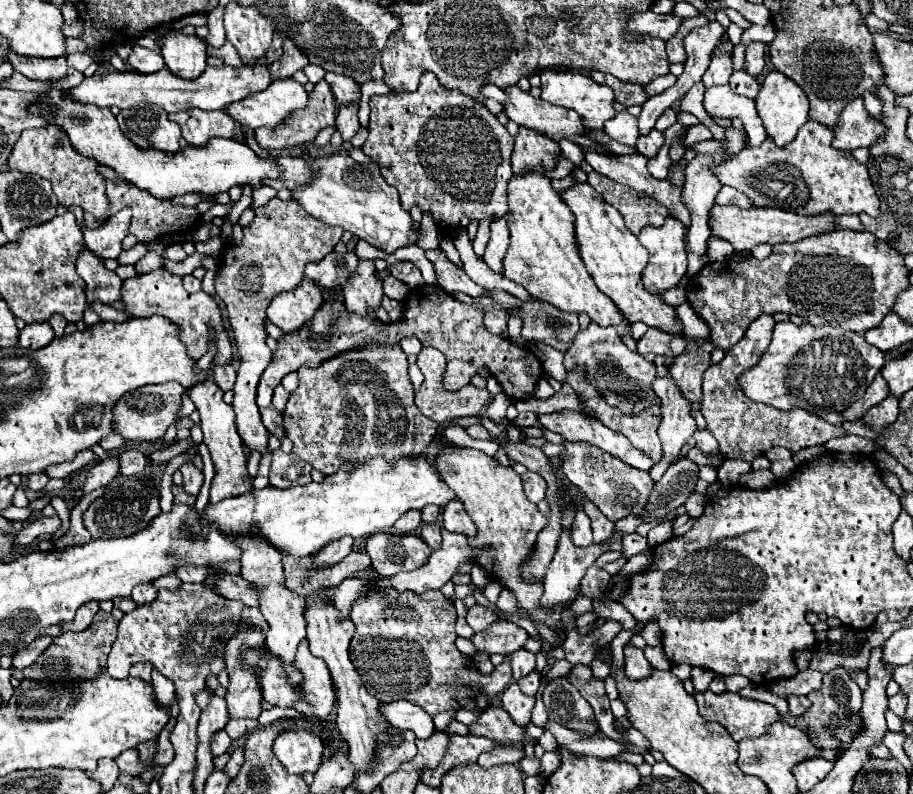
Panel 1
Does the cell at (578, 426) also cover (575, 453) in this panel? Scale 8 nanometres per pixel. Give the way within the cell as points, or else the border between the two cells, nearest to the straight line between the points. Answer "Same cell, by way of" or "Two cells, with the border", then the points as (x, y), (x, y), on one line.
Two cells, with the border (566, 441), (573, 443), (587, 442), (616, 458), (620, 458), (628, 466), (633, 466), (638, 470), (649, 471)

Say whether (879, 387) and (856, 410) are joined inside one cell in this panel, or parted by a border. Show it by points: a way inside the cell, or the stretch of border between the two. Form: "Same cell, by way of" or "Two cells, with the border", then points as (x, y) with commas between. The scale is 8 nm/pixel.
Same cell, by way of (870, 400)

